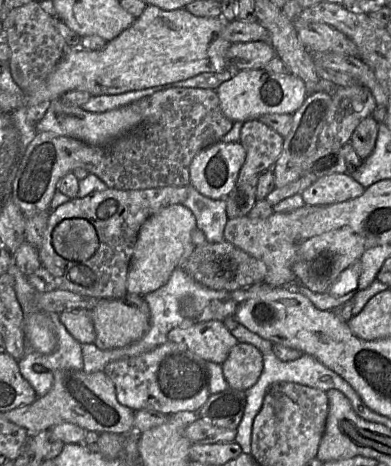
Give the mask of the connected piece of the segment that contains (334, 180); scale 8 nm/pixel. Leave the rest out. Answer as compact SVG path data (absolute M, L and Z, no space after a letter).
M346 172L317 179L301 195L306 205L331 205L360 197L365 190Z

